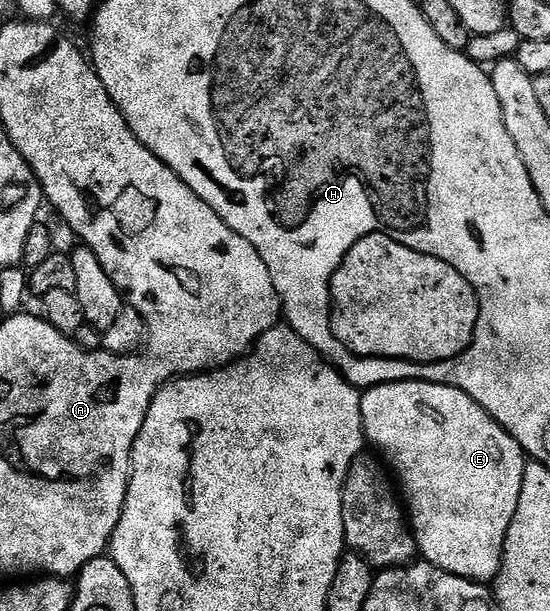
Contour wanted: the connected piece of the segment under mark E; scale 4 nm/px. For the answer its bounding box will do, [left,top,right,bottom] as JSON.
[362,380,529,583]

